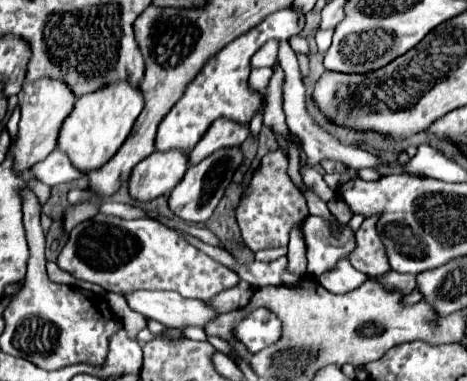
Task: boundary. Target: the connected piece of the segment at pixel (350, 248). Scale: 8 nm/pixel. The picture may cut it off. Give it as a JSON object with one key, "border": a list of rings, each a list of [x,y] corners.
{"border":[[[309,215],[303,221],[303,235],[307,243],[307,273],[311,277],[319,277],[335,265],[349,257],[355,251],[355,233],[349,229],[349,225],[339,223],[339,235],[331,235],[327,221],[319,219],[315,215]]]}

